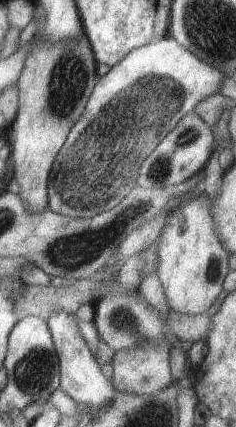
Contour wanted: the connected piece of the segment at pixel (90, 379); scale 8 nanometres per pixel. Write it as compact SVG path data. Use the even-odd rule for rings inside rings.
M58 311L52 313L47 319L61 365L60 388L77 403L84 403L96 410L104 409L114 401L117 391L112 385L112 380L100 370L101 367L94 358L92 348L86 343L76 318L74 314Z

